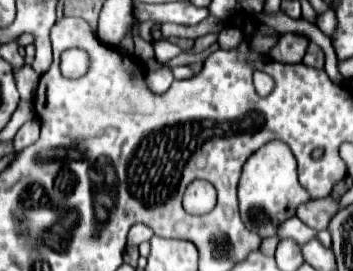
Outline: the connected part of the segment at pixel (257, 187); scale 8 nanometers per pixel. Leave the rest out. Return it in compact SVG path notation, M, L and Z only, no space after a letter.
M273 140L267 146L259 148L255 154L249 156L249 160L243 166L239 188L239 212L245 228L253 228L261 238L277 236L277 228L291 216L295 216L295 210L299 204L311 200L307 190L301 188L297 180L297 162L293 152L287 144Z

